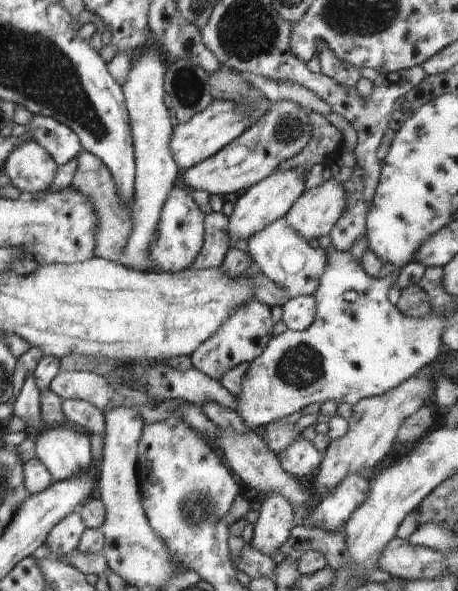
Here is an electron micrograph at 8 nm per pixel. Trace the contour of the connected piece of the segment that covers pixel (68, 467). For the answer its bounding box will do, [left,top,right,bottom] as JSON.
[34,427,91,482]

